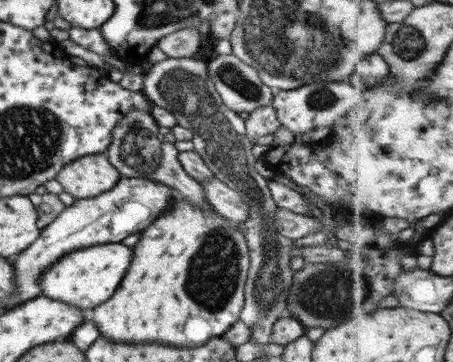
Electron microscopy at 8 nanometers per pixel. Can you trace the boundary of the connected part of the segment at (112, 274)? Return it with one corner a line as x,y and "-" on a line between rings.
122,243
94,246
65,255
40,276
42,295
80,307
89,315
94,307
104,304
114,294
133,257
133,248

